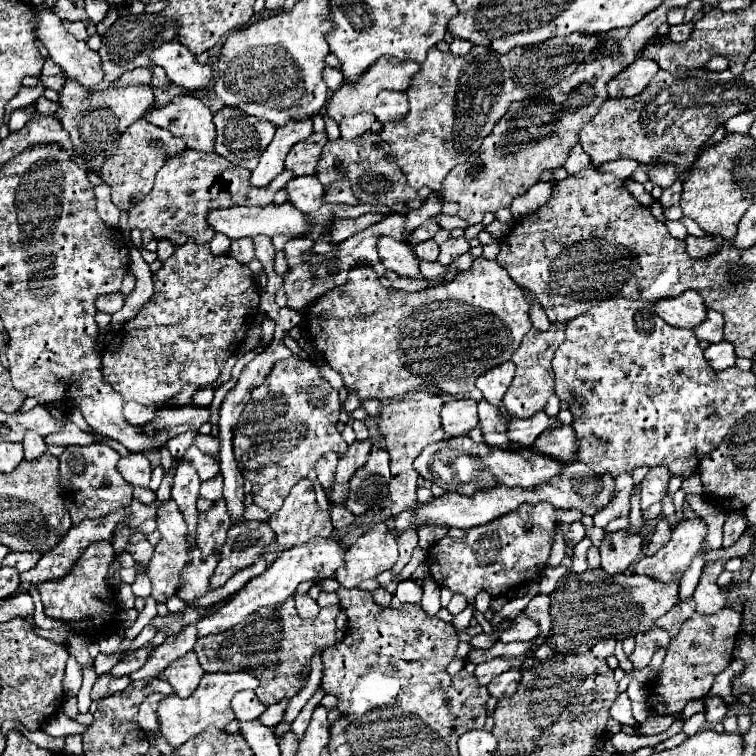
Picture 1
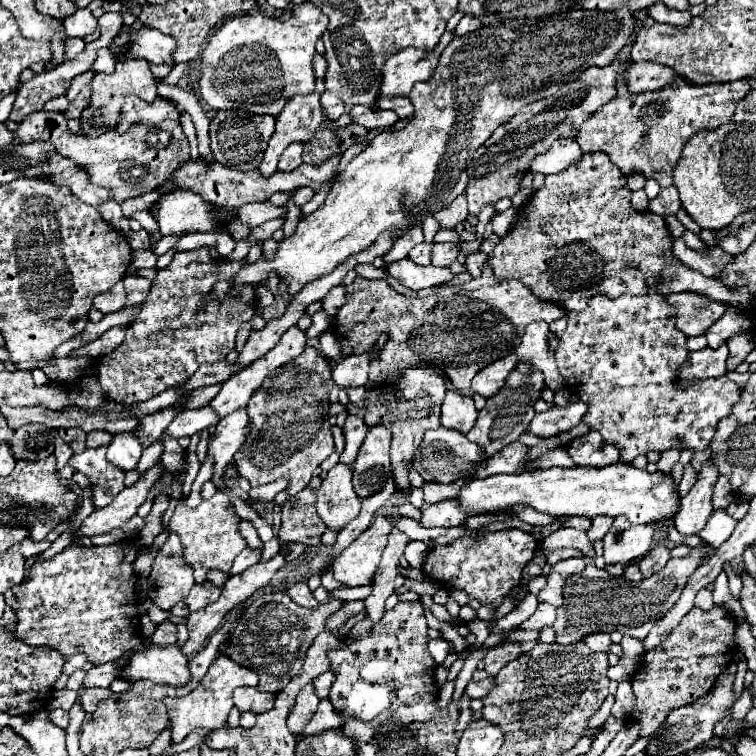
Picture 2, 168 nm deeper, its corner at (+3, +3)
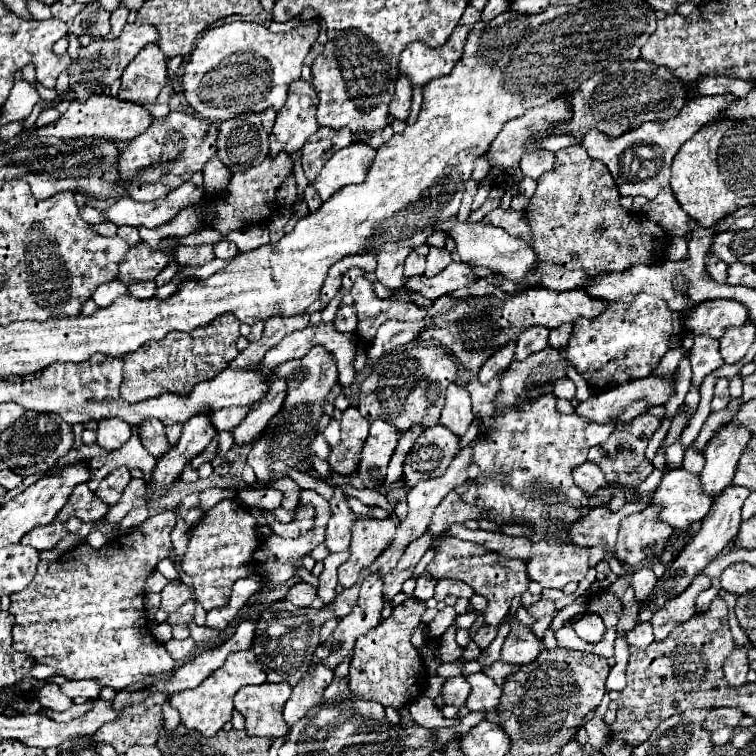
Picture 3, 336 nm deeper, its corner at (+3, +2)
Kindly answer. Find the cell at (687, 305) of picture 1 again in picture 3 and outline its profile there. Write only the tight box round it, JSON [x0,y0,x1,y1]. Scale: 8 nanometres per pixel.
[686,300,750,338]

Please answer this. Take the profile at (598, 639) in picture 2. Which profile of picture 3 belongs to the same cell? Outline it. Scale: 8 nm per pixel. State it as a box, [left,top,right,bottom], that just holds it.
[572,612,606,642]

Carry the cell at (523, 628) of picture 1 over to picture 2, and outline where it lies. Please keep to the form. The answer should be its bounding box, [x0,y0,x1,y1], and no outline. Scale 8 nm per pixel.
[518,603,556,631]

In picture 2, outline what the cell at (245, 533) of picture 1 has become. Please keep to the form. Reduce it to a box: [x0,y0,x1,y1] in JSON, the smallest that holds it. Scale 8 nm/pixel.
[184,581,222,611]

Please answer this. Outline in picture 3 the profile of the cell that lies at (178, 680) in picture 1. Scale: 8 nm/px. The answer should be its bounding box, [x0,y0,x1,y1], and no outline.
[10,512,176,692]

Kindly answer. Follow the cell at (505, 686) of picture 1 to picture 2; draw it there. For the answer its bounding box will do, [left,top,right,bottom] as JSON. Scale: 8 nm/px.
[466,677,496,699]

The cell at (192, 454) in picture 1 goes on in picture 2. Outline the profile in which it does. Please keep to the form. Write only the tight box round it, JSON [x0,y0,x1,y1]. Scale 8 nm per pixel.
[208,409,248,501]

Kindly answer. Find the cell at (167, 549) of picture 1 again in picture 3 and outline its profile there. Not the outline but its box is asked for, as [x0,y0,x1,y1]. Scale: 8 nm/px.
[160,582,190,614]

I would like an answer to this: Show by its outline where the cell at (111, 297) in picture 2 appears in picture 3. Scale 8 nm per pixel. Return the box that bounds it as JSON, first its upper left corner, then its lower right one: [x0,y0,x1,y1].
[92,280,128,308]

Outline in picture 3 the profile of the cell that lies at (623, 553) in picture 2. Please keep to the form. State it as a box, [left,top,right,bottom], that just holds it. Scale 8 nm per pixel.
[616,504,674,564]

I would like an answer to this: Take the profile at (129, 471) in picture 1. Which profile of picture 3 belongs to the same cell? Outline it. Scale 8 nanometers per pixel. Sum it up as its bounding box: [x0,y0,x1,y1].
[98,418,132,450]

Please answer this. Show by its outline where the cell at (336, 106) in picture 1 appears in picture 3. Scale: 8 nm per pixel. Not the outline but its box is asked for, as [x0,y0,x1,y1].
[400,6,480,84]

